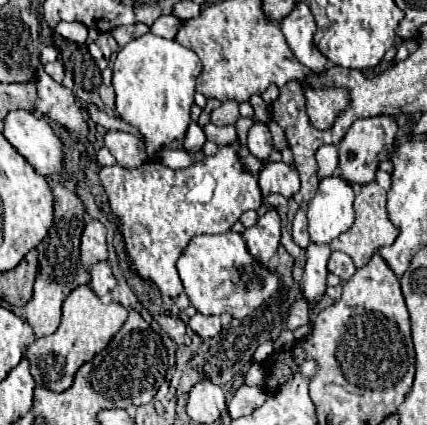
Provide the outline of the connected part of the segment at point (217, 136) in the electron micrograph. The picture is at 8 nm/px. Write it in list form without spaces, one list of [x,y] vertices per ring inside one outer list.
[[[207,124],[203,128],[207,140],[215,142],[217,146],[225,146],[225,144],[231,144],[233,140],[237,140],[237,132],[235,132],[235,126],[215,126],[215,124]]]

